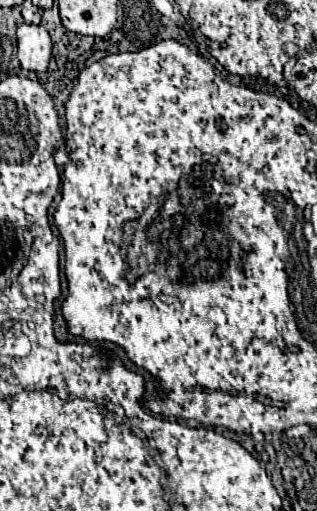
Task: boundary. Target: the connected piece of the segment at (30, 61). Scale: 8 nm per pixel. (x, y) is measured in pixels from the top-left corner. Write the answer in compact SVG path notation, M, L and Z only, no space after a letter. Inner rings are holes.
M18 25L18 59L28 71L46 71L52 55L52 39L44 25Z

